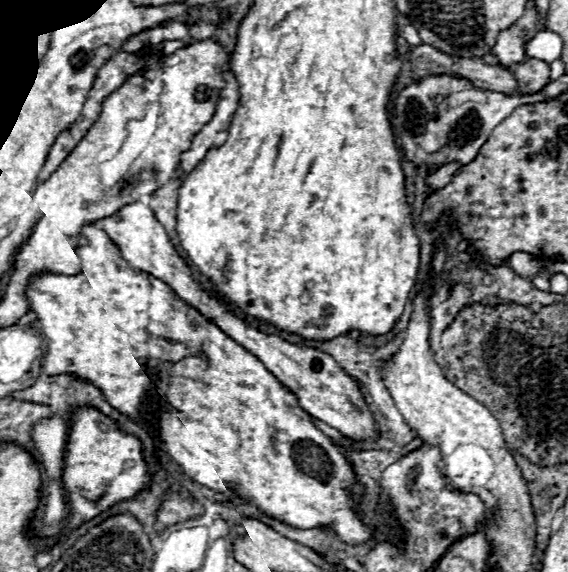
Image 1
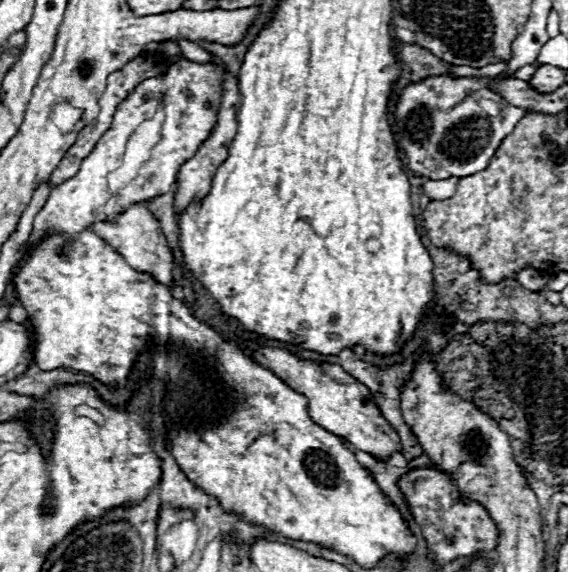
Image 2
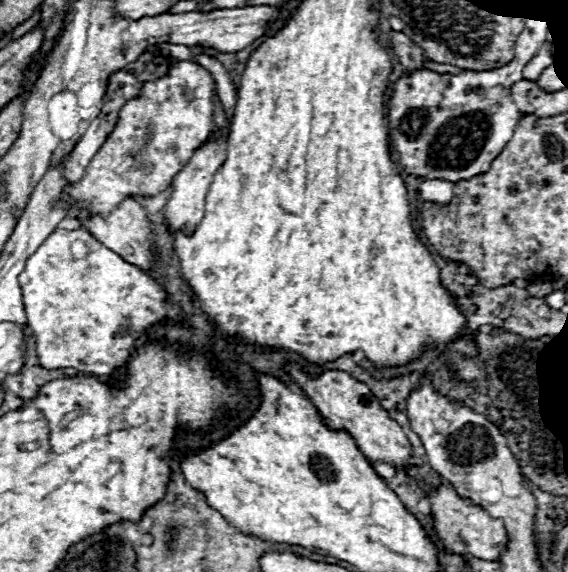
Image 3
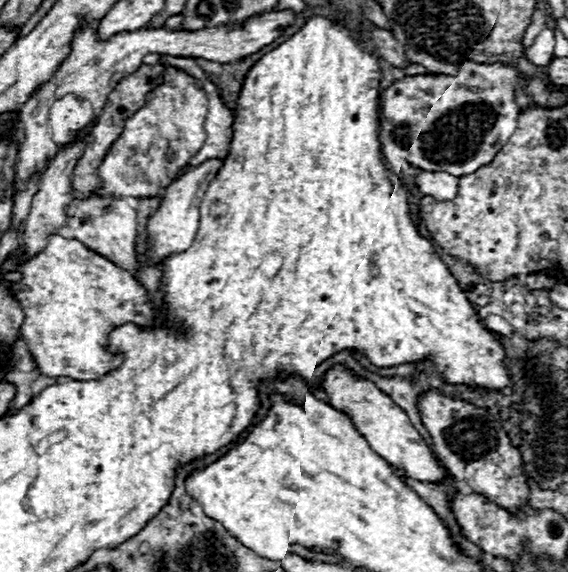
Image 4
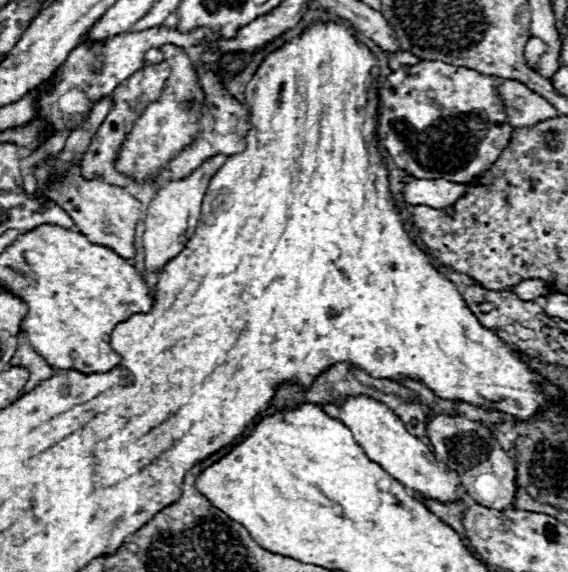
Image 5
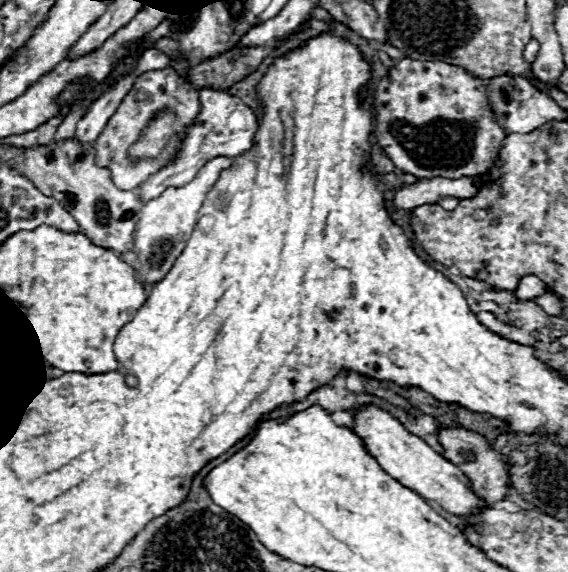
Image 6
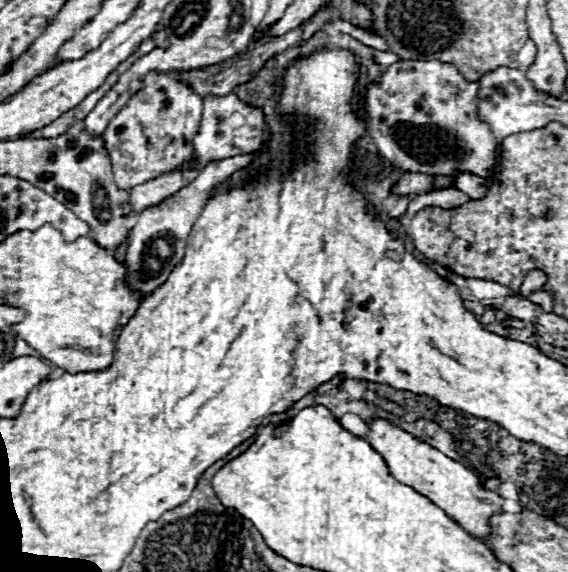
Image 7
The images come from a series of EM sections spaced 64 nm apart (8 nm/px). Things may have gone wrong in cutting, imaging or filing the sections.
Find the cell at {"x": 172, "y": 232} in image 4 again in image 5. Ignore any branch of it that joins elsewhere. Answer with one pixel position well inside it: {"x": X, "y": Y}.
{"x": 172, "y": 217}

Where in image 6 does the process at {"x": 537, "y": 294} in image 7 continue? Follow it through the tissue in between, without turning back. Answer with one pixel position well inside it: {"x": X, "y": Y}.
{"x": 551, "y": 304}

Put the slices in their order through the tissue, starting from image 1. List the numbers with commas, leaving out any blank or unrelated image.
1, 2, 3, 4, 5, 6, 7

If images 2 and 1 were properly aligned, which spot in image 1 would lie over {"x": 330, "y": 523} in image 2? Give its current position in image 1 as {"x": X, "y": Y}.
{"x": 324, "y": 515}

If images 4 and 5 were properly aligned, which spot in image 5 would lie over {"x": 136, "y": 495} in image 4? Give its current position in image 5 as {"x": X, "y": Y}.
{"x": 139, "y": 487}

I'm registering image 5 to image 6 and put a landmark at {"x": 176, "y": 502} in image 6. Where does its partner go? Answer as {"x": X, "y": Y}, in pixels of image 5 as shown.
{"x": 176, "y": 502}

